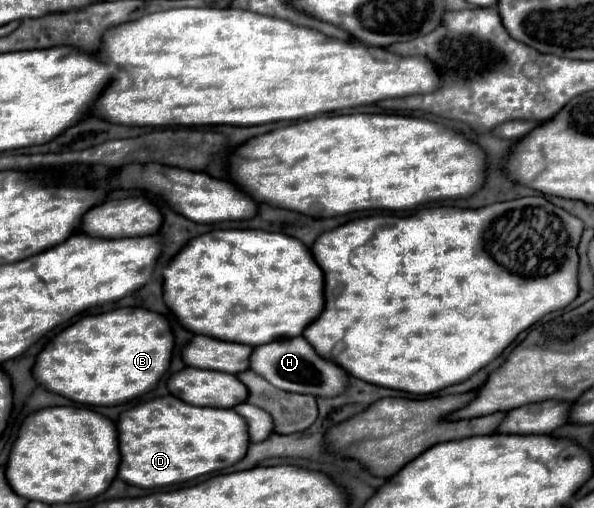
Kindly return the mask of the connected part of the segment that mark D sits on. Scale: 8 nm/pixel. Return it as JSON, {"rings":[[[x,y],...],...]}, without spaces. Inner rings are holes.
{"rings":[[[174,395],[142,401],[116,419],[120,465],[118,477],[142,489],[184,483],[200,475],[232,467],[246,455],[246,423],[234,409],[196,407]]]}

